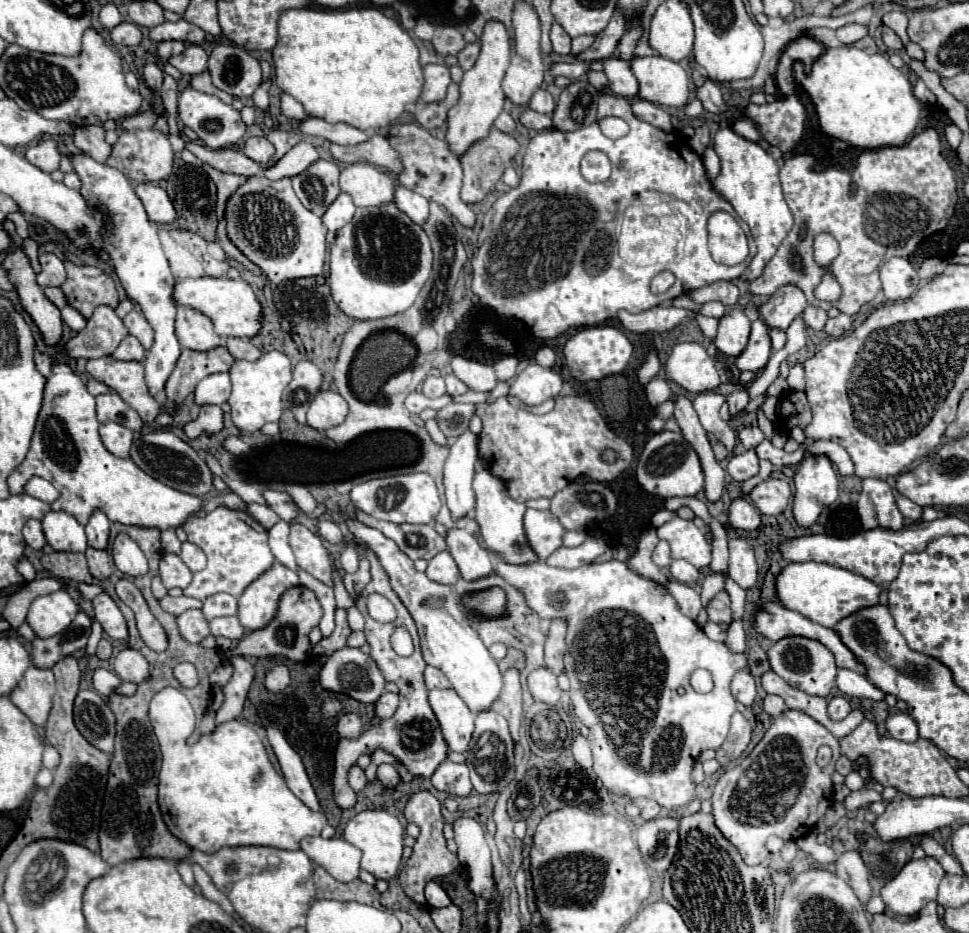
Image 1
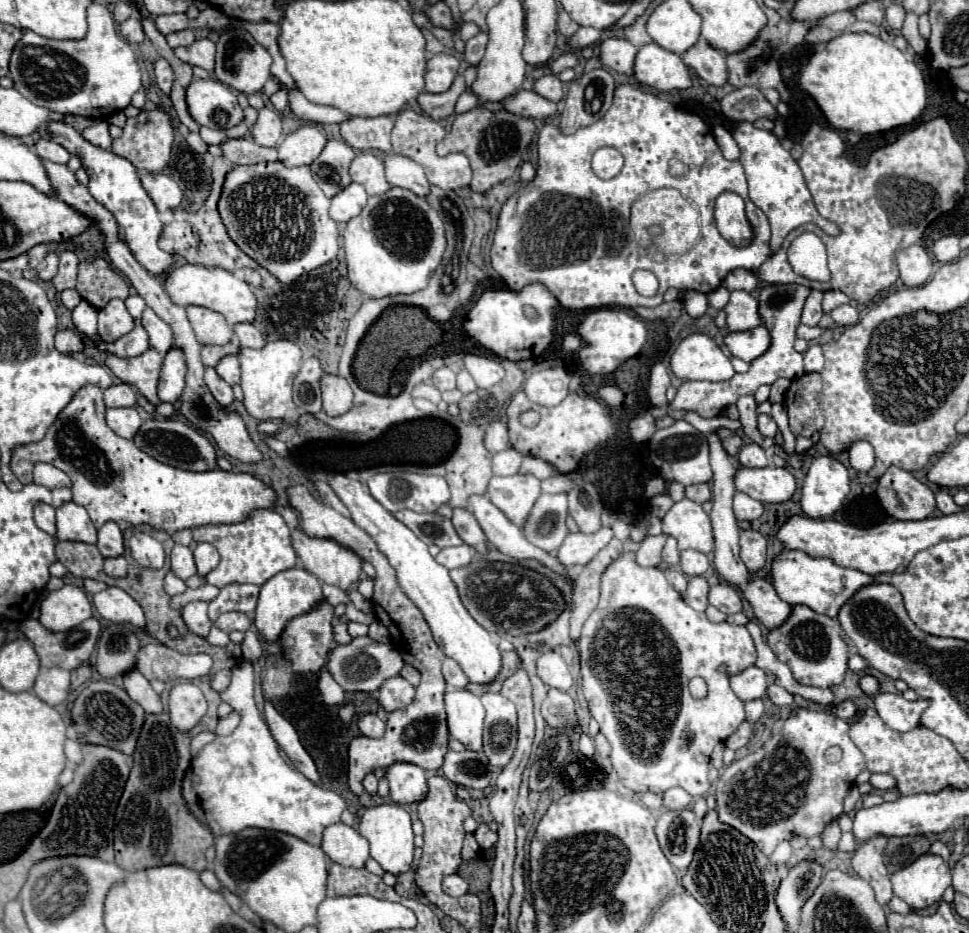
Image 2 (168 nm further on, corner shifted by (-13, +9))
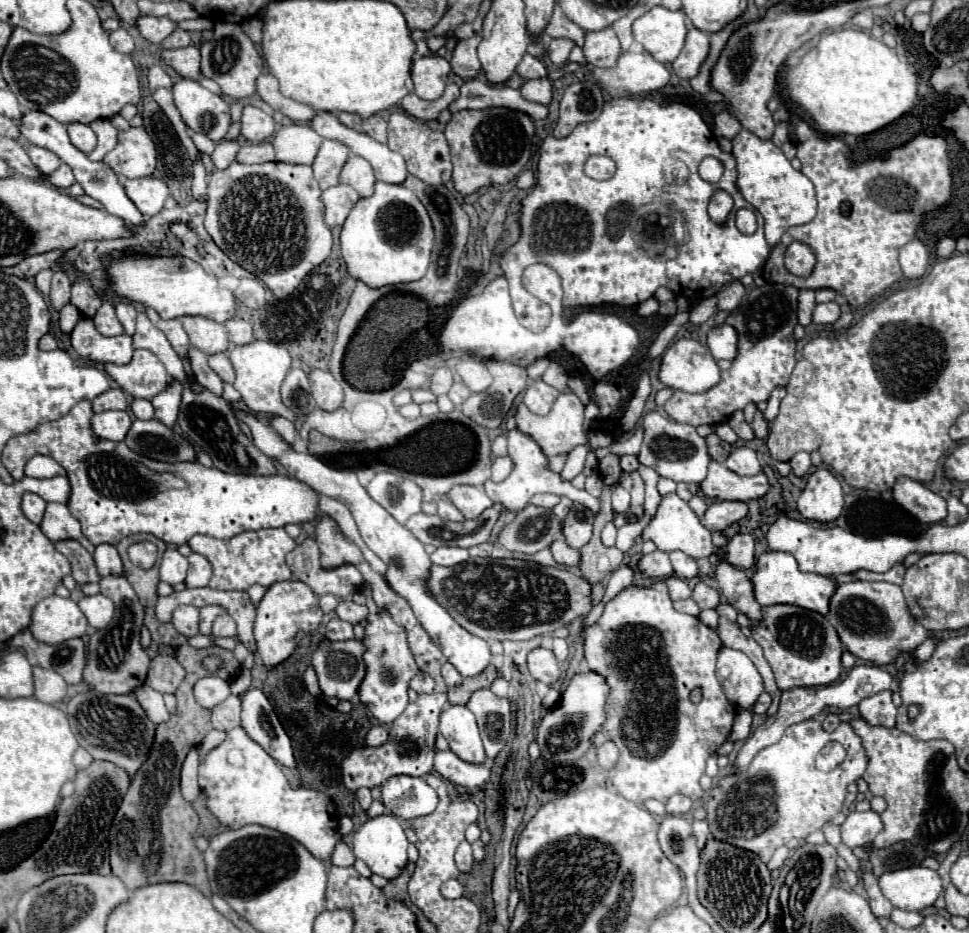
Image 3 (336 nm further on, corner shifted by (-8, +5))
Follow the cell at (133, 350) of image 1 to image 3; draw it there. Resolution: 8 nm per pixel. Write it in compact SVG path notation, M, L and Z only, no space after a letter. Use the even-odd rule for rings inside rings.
M82 317L70 337L72 337L74 351L84 359L90 359L96 363L110 361L116 365L126 365L134 353L132 337L128 337L126 333L116 337L104 337L96 331L92 319Z

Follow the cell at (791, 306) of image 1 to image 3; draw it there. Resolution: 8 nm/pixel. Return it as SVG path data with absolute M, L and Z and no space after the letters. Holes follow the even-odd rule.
M766 283L748 291L738 311L730 313L726 319L726 323L730 323L738 333L738 355L732 361L732 367L722 371L720 383L706 393L690 395L684 391L674 391L664 405L664 411L678 423L688 423L694 427L704 423L718 425L724 419L730 419L734 411L744 409L748 403L768 401L774 387L788 385L790 373L796 365L796 339L792 335L798 323L796 301L798 289L782 283Z

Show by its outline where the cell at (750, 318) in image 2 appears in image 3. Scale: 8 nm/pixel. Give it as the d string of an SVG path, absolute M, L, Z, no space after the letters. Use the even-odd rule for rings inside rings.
M740 281L726 283L726 287L722 287L722 289L718 291L718 295L716 295L718 307L720 307L722 311L728 311L728 313L736 311L738 305L740 305L740 301L742 301L742 297L744 297L744 293L746 293L746 287L744 287Z

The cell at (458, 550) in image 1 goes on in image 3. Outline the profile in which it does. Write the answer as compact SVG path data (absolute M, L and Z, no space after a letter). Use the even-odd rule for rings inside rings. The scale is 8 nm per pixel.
M440 501L440 503L438 503L438 515L440 515L442 519L450 519L450 521L462 521L462 519L464 519L462 513L460 513L450 501Z

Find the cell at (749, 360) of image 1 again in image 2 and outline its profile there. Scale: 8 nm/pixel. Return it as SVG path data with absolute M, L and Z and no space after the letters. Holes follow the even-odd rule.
M759 325L753 331L741 331L741 333L729 333L725 337L725 345L729 347L733 357L739 357L743 361L753 361L759 355L763 355L767 351L767 347L771 347L771 335L767 331L767 327Z

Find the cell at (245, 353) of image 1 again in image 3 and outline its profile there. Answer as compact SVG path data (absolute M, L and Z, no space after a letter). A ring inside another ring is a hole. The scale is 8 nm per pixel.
M234 317L234 319L226 321L224 327L226 327L226 331L230 333L232 343L236 343L236 345L246 345L246 343L252 343L252 341L254 341L250 323L244 321L244 319L240 319L240 317Z

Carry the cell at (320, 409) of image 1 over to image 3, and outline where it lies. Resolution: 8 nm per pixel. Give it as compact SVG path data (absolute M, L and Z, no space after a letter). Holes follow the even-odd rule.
M314 369L308 377L312 385L312 395L318 407L324 411L336 411L342 405L344 393L342 393L340 383L334 379L334 375L330 371Z

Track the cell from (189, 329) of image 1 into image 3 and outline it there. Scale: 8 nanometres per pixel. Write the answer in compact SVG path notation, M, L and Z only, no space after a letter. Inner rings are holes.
M190 315L182 317L180 321L184 325L184 331L190 337L192 347L200 349L206 355L228 351L230 339L228 339L224 325L212 319L206 319L206 317L190 317Z

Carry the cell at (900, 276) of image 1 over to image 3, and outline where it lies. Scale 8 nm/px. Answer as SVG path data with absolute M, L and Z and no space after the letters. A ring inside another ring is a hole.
M920 239L906 243L900 251L900 267L906 279L920 279L928 265L928 251Z

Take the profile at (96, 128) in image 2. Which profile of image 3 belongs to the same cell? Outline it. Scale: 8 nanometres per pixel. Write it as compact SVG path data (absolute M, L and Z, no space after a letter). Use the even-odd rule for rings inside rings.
M68 123L66 127L68 127L68 135L70 135L72 145L78 147L82 153L90 155L96 147L94 131L88 125L82 125L82 123Z

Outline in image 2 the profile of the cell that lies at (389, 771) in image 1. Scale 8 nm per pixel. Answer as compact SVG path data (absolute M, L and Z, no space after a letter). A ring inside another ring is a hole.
M393 763L387 769L391 799L399 805L421 801L427 793L425 771L413 763Z

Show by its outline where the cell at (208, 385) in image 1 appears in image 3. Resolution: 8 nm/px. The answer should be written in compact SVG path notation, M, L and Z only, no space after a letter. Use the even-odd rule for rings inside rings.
M216 353L216 355L210 355L208 357L208 363L210 367L216 371L216 375L224 381L224 383L234 383L234 367L228 359L226 353Z

